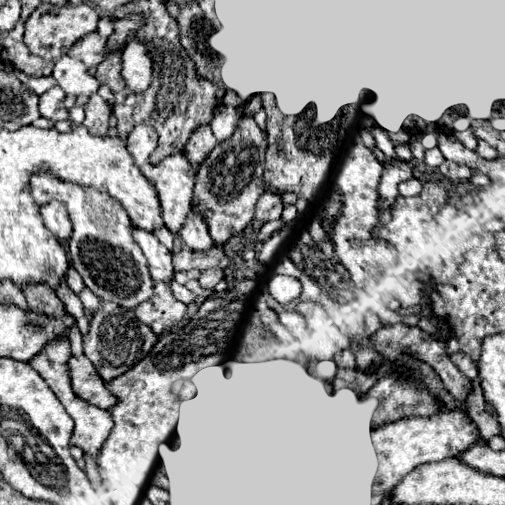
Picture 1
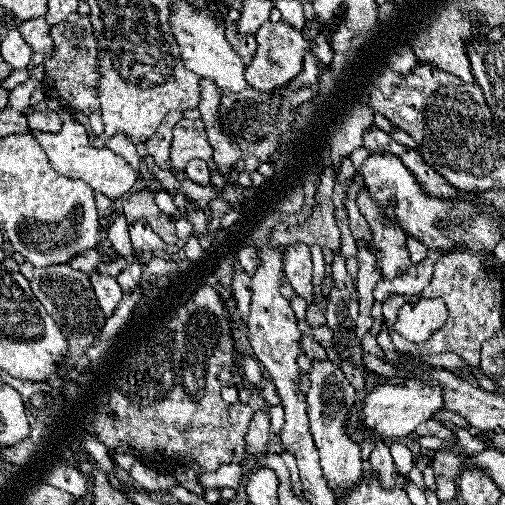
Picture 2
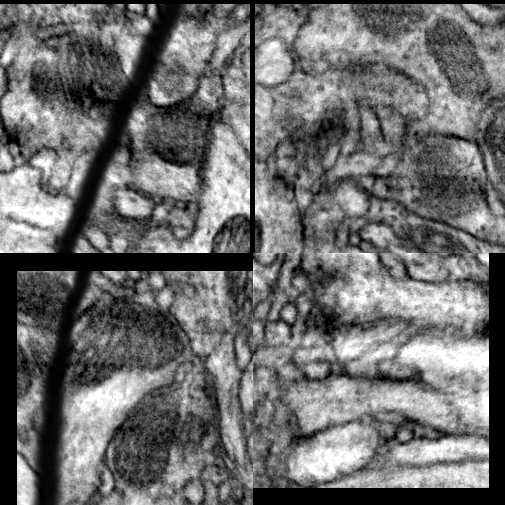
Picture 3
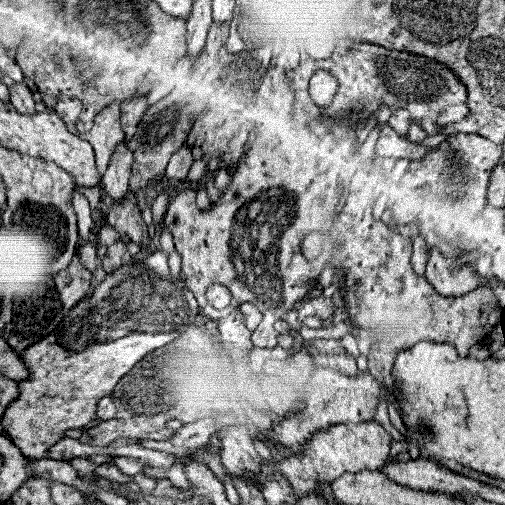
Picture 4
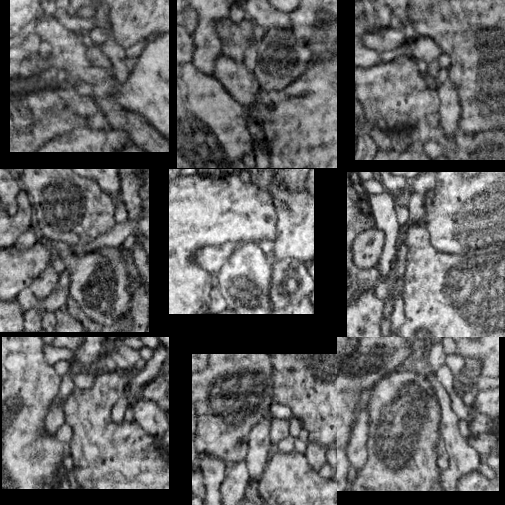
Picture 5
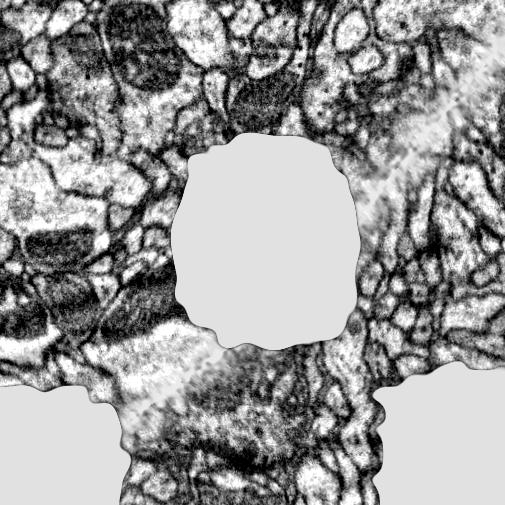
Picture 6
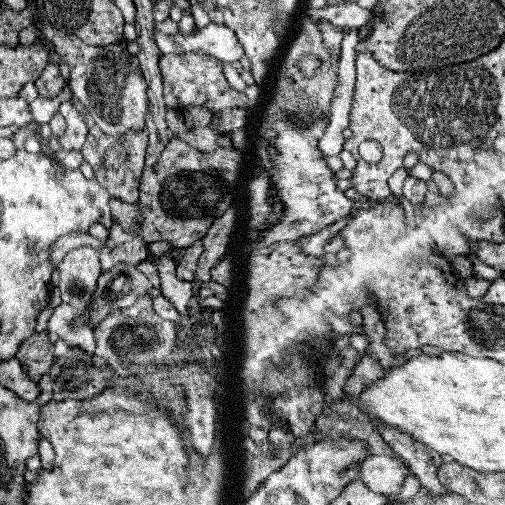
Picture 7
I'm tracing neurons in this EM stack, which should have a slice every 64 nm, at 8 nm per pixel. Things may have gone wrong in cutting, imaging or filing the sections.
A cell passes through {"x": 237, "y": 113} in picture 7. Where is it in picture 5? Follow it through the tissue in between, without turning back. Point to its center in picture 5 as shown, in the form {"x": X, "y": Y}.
{"x": 308, "y": 370}

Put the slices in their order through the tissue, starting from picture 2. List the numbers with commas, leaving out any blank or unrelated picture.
2, 6, 3, 4, 1, 5, 7

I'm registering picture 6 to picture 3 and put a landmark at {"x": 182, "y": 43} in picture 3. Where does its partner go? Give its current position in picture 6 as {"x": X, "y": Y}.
{"x": 286, "y": 18}

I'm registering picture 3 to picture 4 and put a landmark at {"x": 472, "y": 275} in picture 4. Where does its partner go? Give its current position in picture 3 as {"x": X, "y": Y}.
{"x": 461, "y": 264}

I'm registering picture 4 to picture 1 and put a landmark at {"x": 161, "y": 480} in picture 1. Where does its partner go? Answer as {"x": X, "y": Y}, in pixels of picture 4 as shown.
{"x": 64, "y": 473}

